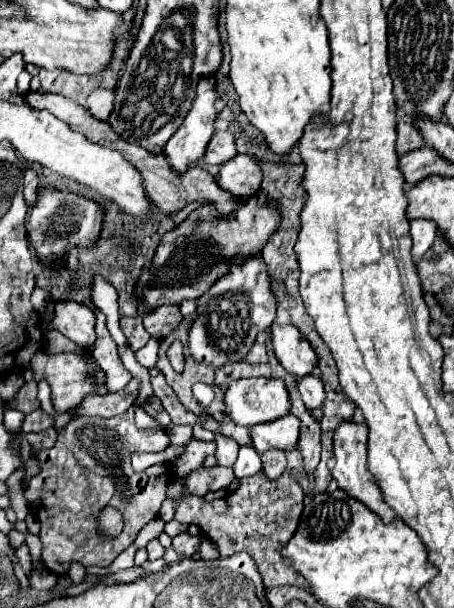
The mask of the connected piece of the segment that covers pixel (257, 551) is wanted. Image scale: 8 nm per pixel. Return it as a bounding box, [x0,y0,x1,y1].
[167,472,305,588]

